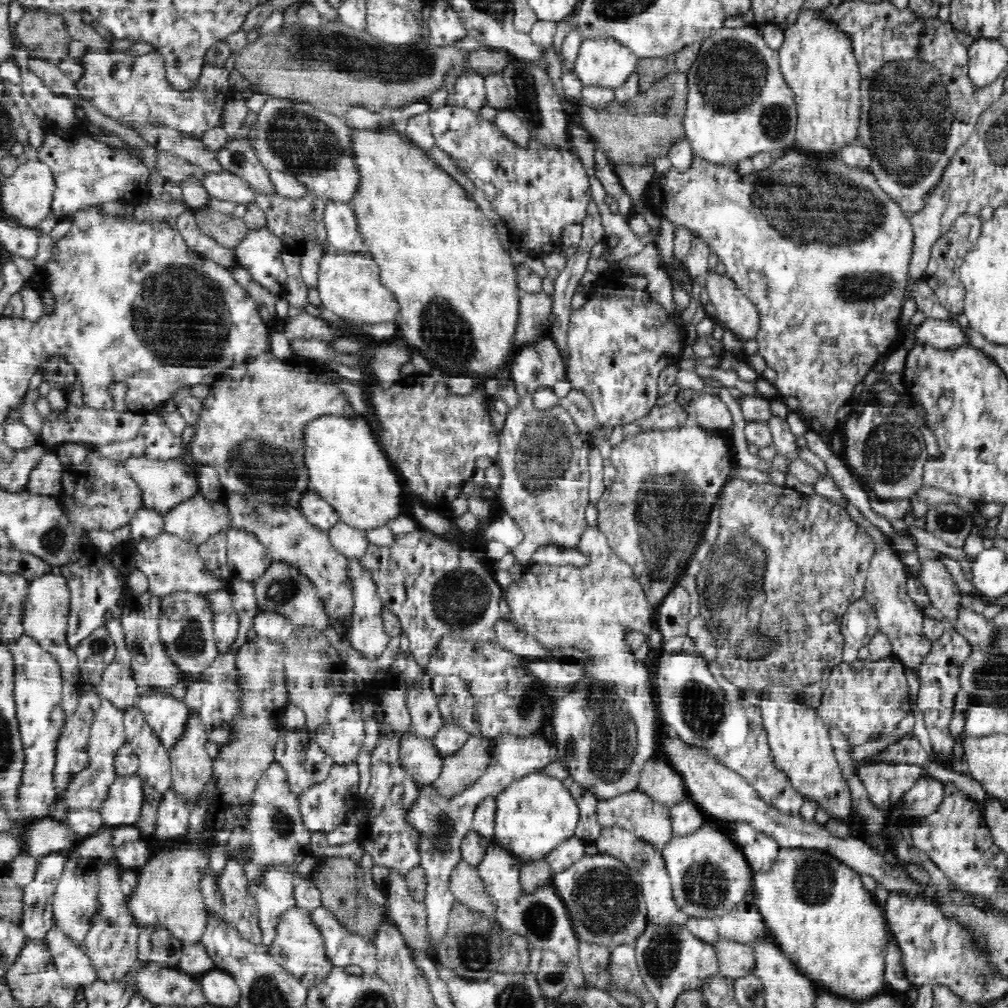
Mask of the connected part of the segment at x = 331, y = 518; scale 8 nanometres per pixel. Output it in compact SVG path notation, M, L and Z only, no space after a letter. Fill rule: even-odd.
M306 490L297 506L312 526L327 531L338 522L338 512L328 505L318 494Z

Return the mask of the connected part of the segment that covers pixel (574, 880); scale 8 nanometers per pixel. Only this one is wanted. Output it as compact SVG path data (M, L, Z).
M585 854L566 870L553 873L550 886L564 902L577 939L611 949L635 943L648 926L640 872L615 856Z

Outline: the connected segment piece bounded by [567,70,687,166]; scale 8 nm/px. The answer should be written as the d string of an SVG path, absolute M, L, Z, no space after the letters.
M674 70L658 84L626 102L618 102L614 98L603 108L590 106L582 96L567 102L572 104L569 113L573 111L573 120L589 133L595 149L600 149L613 162L641 166L665 156L672 142L685 138L682 116L686 98L687 75Z

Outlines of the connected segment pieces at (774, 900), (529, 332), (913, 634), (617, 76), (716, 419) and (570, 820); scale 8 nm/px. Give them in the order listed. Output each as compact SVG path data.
M801 848L780 849L776 862L770 870L753 874L752 886L755 906L758 907L768 935L774 940L780 951L793 962L801 974L804 974L809 980L816 982L816 984L813 984L816 988L826 988L826 990L830 991L830 994L851 1002L868 1000L868 998L876 996L884 988L884 968L886 968L884 966L884 958L888 954L888 942L891 939L890 933L887 930L887 923L885 922L881 906L876 903L873 895L866 890L860 875L855 870L841 863L836 857L823 853L821 850Z
M543 289L538 292L521 293L520 320L518 321L516 333L516 346L534 346L542 339L548 339L551 335L552 324L554 324L554 297Z
M890 543L884 548L880 547L875 556L864 584L863 597L872 605L878 619L878 631L888 636L895 658L908 668L919 668L931 653L933 641L923 629L925 614L906 591L909 570Z
M606 34L582 35L575 60L575 71L580 75L584 85L595 85L617 88L627 78L628 72L634 70L634 62L637 62L636 55L622 46L618 40Z
M680 386L675 398L691 422L708 432L722 431L733 426L732 414L719 396Z
M532 772L510 783L496 798L496 832L492 841L510 851L521 862L542 861L560 843L575 836L580 818L580 807L568 789L568 781L542 772Z

